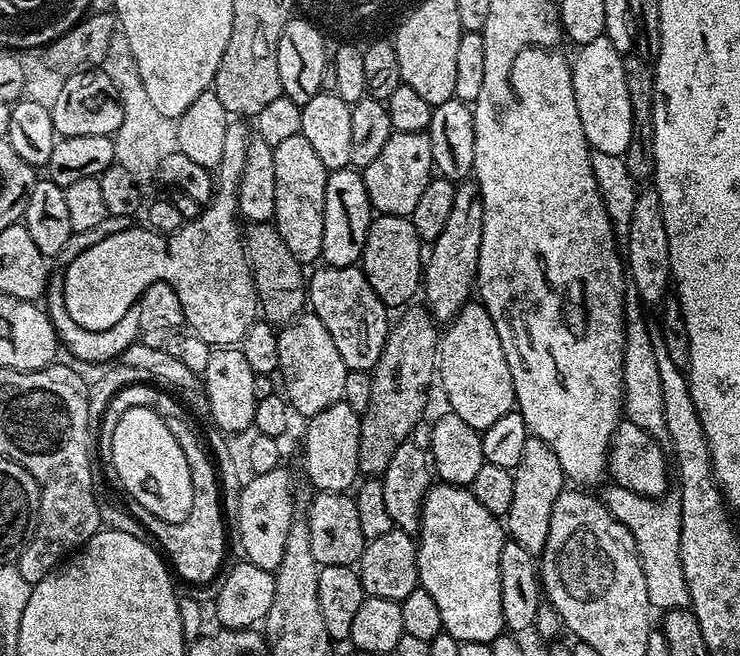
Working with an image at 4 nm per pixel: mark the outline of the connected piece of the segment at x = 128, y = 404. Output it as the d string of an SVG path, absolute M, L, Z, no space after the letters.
M137 382L118 390L118 394L114 394L114 398L108 403L103 416L100 417L98 448L99 451L101 448L104 454L111 453L112 431L118 418L122 414L126 414L126 410L153 408L160 416L167 418L168 429L176 435L177 442L184 446L186 466L190 466L190 482L194 482L194 506L190 506L190 514L186 518L186 522L178 522L177 524L162 522L158 518L154 518L154 514L150 514L150 510L145 508L133 507L131 514L158 545L159 551L166 557L171 571L179 579L181 576L184 580L193 580L194 583L200 584L203 580L214 579L213 581L215 581L217 579L216 571L219 570L220 563L224 560L226 517L220 490L220 477L213 457L211 455L208 457L208 452L200 445L195 430L186 421L176 417L180 412L180 404L171 395L175 396L171 391L152 382Z

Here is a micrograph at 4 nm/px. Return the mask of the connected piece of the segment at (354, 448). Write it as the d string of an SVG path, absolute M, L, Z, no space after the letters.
M343 399L326 407L321 413L314 414L307 421L308 429L304 432L304 468L316 492L348 492L357 483L356 476L361 475L358 466L360 418L361 413L350 410Z

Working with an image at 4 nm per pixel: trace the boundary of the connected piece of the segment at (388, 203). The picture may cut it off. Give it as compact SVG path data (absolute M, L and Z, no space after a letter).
M393 132L390 142L378 153L378 158L362 170L366 182L366 194L373 209L385 216L411 217L422 190L426 190L428 181L433 179L432 147L427 132Z

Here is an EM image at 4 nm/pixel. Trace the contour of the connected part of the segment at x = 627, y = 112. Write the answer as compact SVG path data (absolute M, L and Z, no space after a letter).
M602 35L594 38L594 42L586 42L575 49L571 57L572 85L574 86L574 102L578 102L578 118L582 118L582 130L586 130L589 148L601 152L602 154L614 154L623 156L626 146L630 146L630 134L632 133L632 111L630 110L630 94L626 91L626 70L624 69L624 56L618 50L614 50L614 42L610 42L607 36Z

